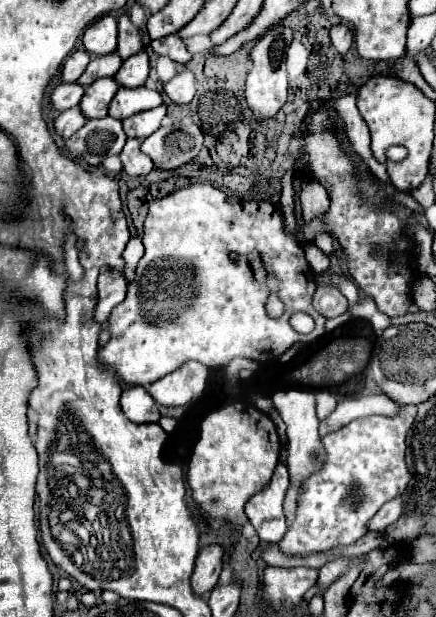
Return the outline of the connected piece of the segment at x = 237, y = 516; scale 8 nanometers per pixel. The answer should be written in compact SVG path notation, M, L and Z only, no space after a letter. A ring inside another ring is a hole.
M231 403L209 413L201 423L201 439L195 443L187 467L187 483L191 487L193 501L215 519L245 525L247 515L243 507L251 495L269 483L279 463L279 451L281 445L271 417L261 413L255 405Z

